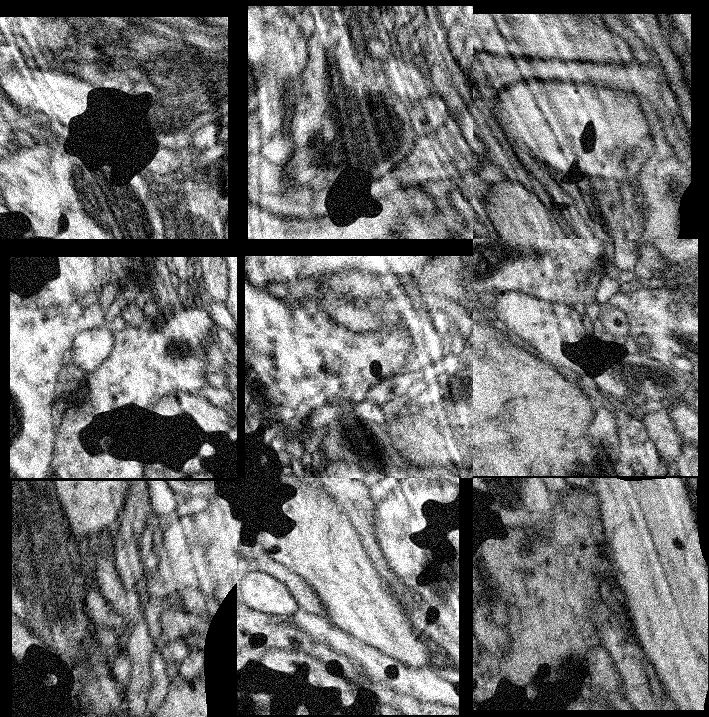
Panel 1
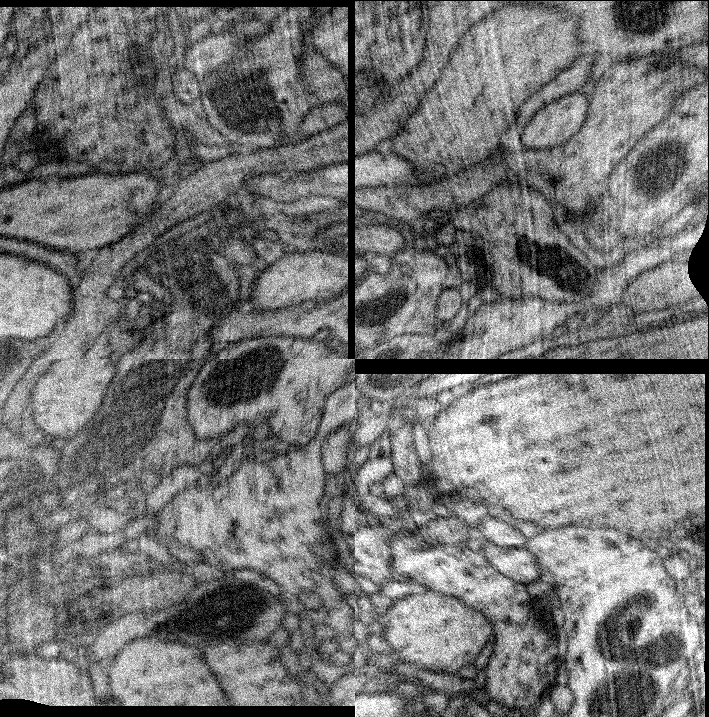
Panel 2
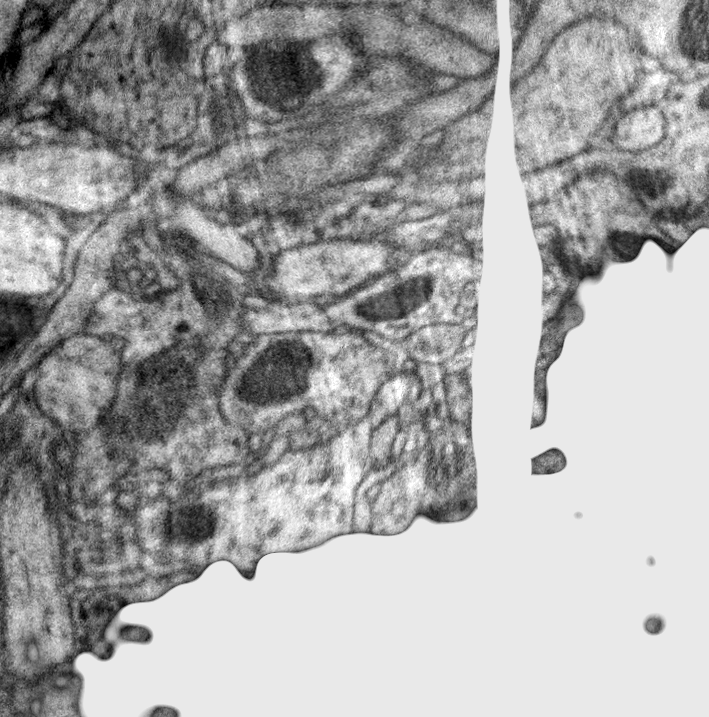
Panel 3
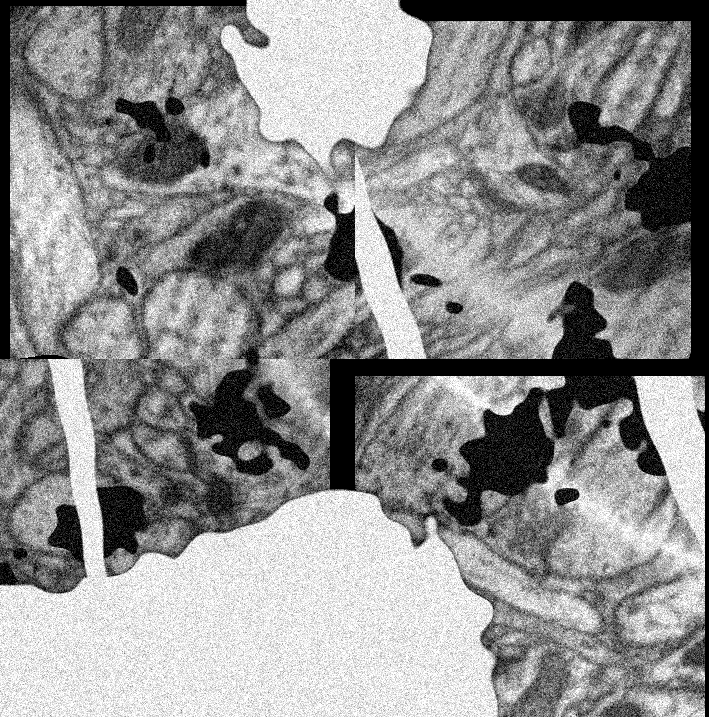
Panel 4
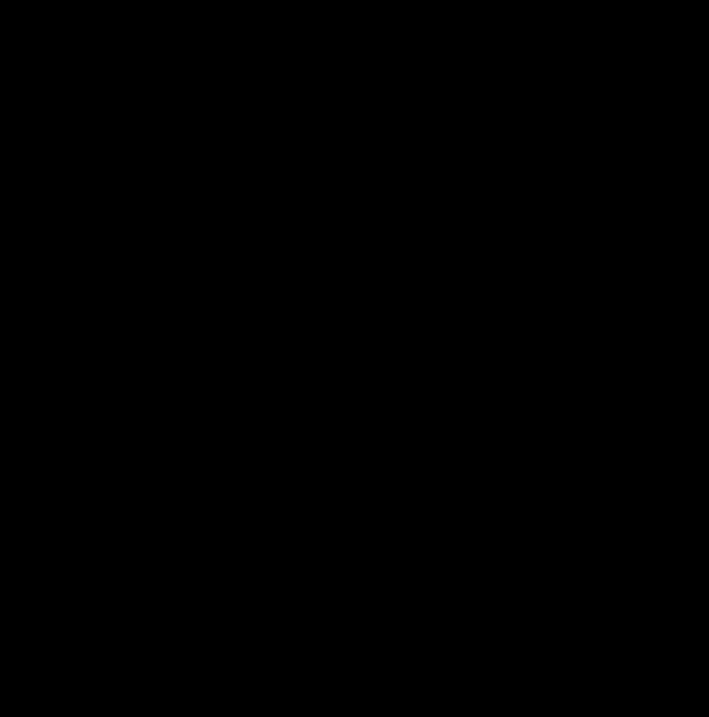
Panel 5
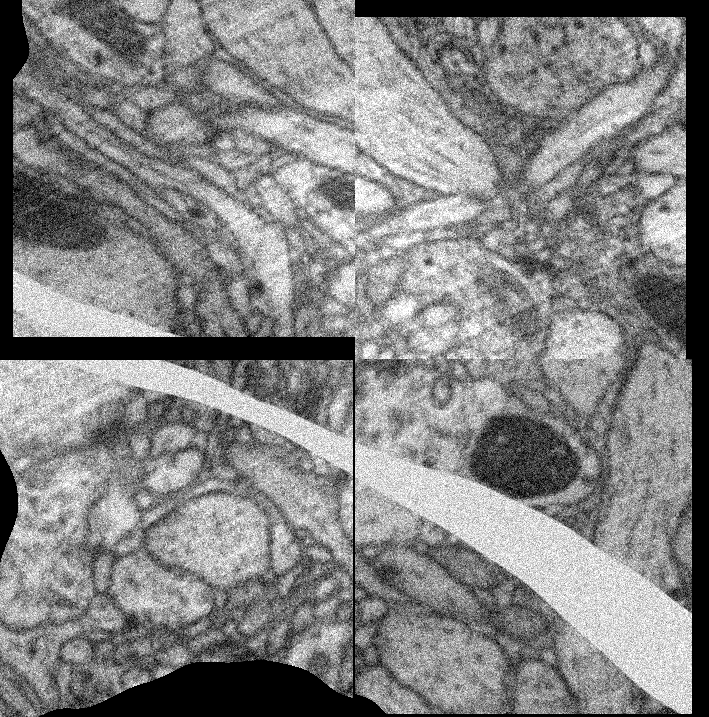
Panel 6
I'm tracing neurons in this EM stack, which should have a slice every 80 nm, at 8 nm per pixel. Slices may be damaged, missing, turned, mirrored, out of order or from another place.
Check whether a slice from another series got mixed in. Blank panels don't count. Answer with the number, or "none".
none

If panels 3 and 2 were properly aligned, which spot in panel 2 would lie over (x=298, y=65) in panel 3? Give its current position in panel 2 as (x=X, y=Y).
(x=256, y=92)

